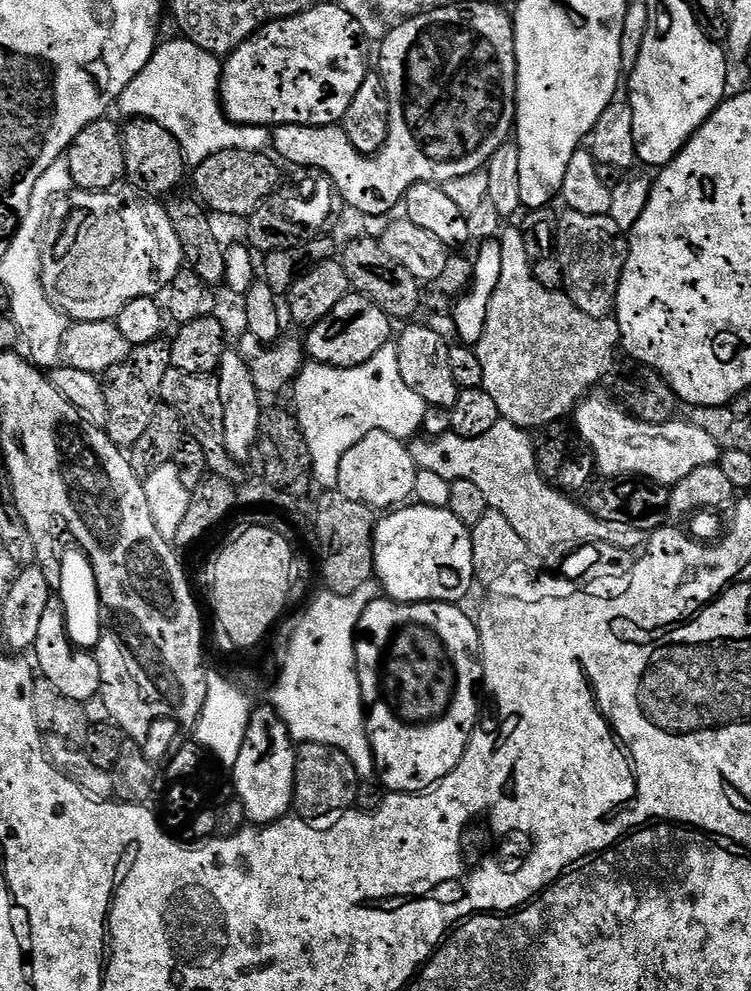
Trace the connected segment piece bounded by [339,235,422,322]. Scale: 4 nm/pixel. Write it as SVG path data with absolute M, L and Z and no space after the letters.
M361 235L359 239L350 241L345 248L343 245L342 255L339 257L340 265L346 270L351 291L370 298L370 302L377 304L393 321L411 321L412 311L415 310L416 304L418 308L422 300L421 281L416 280L414 274L406 270L406 266L394 262L394 258L390 258L390 254L382 250L379 239L366 235Z

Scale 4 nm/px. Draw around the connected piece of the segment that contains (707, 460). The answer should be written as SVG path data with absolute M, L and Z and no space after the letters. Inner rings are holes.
M590 391L576 405L574 416L576 428L588 443L587 451L601 477L645 476L659 484L673 486L700 466L710 466L719 461L722 449L717 442L687 419L673 418L665 424L642 422L607 391L600 391Z

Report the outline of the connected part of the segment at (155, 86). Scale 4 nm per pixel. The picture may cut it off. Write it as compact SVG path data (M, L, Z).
M187 38L180 40L168 40L159 45L156 53L146 62L142 74L122 90L118 101L118 109L124 118L139 118L153 120L158 126L166 126L170 134L182 146L187 163L195 166L201 164L206 158L218 154L222 150L246 150L247 152L264 152L270 144L270 132L267 127L259 124L236 124L229 120L224 112L224 105L220 102L220 74L222 64L211 52L202 50Z

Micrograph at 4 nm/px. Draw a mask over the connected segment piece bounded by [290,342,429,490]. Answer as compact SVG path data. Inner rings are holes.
M392 342L358 366L335 368L329 364L305 363L291 385L291 392L296 403L296 422L306 438L306 446L310 446L315 483L321 484L319 487L324 490L335 490L338 486L338 462L342 462L342 454L346 454L350 446L375 432L411 441L423 429L424 415L429 407L402 379L398 350Z

